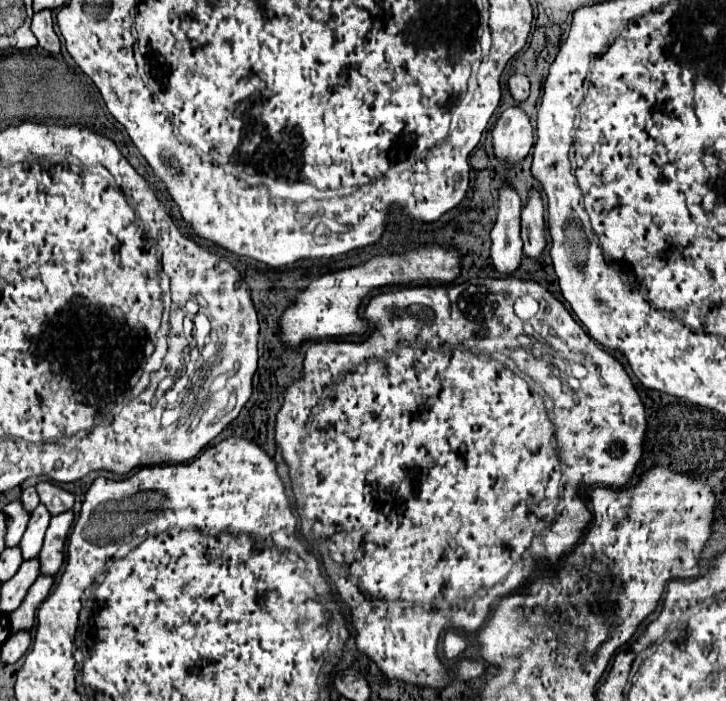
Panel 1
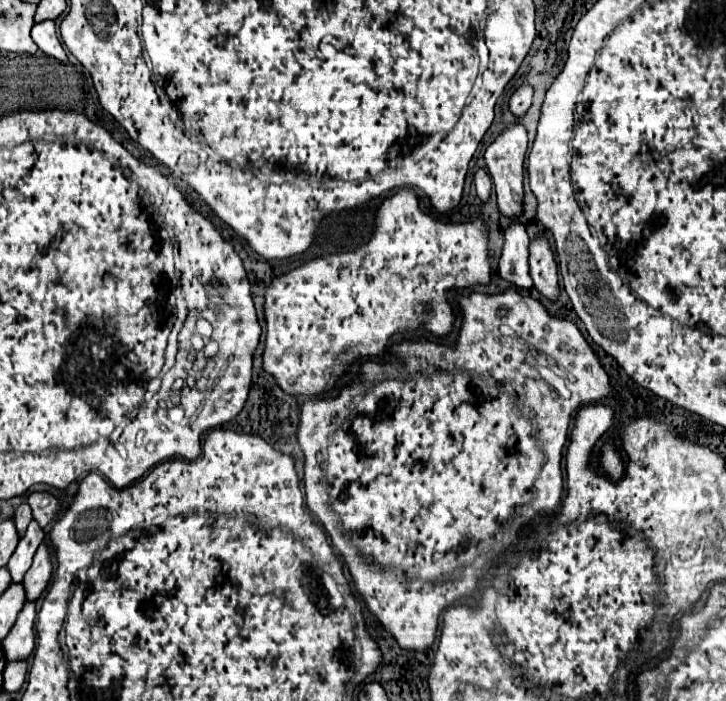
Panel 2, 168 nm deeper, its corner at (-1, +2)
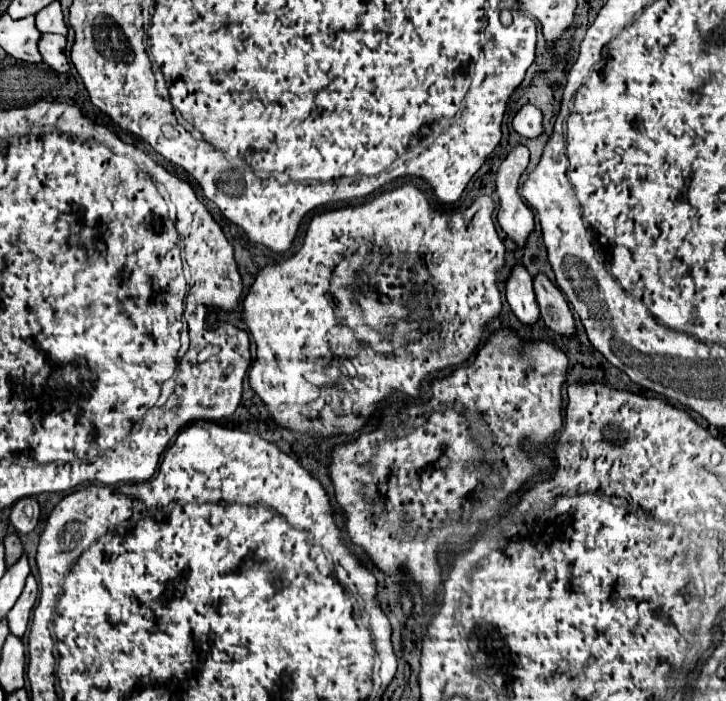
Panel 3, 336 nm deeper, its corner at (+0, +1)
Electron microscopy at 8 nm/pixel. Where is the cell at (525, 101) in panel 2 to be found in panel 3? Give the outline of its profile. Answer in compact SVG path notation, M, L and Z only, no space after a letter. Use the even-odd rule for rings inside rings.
M524 105L514 117L514 129L524 139L536 139L544 133L542 129L542 113L534 105Z

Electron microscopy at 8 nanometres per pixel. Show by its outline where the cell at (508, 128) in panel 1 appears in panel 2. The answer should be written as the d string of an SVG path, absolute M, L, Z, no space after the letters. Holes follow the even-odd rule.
M521 124L507 126L485 150L485 162L487 162L487 170L489 170L491 178L493 178L497 204L499 204L501 214L505 214L505 216L519 216L521 214L525 152L527 152L527 130Z

